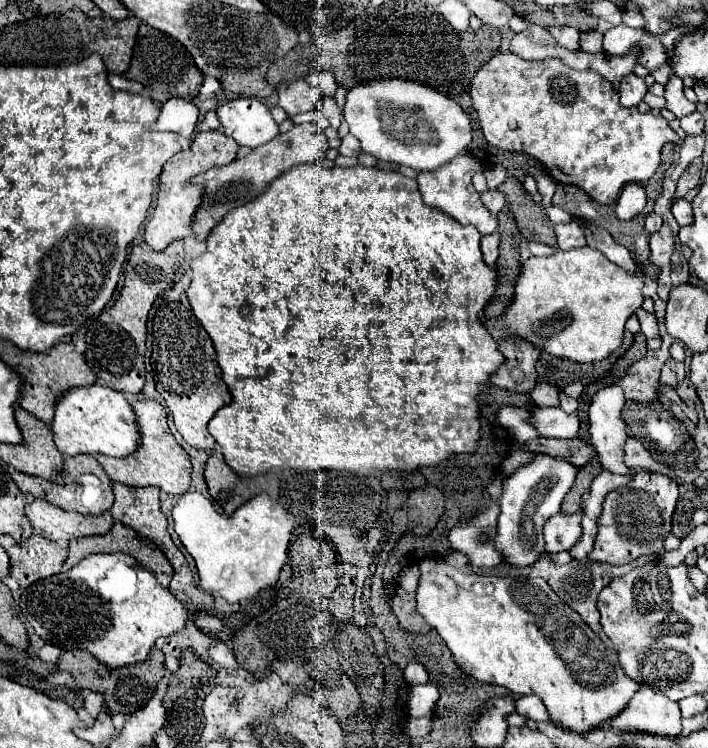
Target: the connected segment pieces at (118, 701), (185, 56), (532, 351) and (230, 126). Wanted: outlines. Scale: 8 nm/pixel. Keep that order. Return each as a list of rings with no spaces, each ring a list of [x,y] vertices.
[[[152,648],[148,658],[136,666],[122,666],[122,668],[114,668],[114,670],[96,662],[94,656],[84,650],[64,650],[58,658],[58,668],[68,672],[76,680],[78,688],[88,688],[88,690],[100,692],[104,696],[106,708],[112,714],[118,714],[118,712],[132,714],[132,712],[144,708],[144,704],[148,704],[148,700],[156,694],[156,686],[160,684],[160,680],[166,674],[164,654],[158,648]]]
[[[142,22],[126,78],[136,80],[144,86],[148,86],[148,84],[158,86],[160,84],[160,86],[164,86],[164,96],[180,96],[180,98],[190,100],[198,94],[198,88],[204,80],[204,74],[196,68],[192,56],[186,52],[186,48],[180,42],[176,42],[168,34],[162,34]]]
[[[506,338],[498,344],[498,350],[506,360],[490,376],[490,386],[530,394],[536,386],[536,360],[540,358],[540,350],[522,338]]]
[[[256,98],[226,100],[218,108],[218,116],[222,132],[240,146],[258,148],[278,134],[278,124],[272,120],[268,106]]]

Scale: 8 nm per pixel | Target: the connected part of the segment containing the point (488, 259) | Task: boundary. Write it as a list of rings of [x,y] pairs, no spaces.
[[[488,234],[488,236],[482,236],[482,254],[484,254],[484,262],[488,266],[494,266],[496,264],[496,258],[498,258],[498,234]]]

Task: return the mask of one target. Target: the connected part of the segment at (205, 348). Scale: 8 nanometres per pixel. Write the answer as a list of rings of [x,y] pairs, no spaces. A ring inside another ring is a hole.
[[[184,274],[172,288],[164,290],[154,304],[152,318],[152,368],[156,390],[164,398],[168,410],[172,412],[174,426],[182,438],[194,448],[214,448],[214,438],[208,434],[206,424],[210,418],[232,402],[228,386],[222,380],[222,368],[216,362],[216,350],[210,336],[194,316],[186,288],[190,278]]]

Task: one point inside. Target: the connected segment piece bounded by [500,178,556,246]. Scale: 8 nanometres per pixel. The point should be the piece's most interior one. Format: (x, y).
(532, 222)

